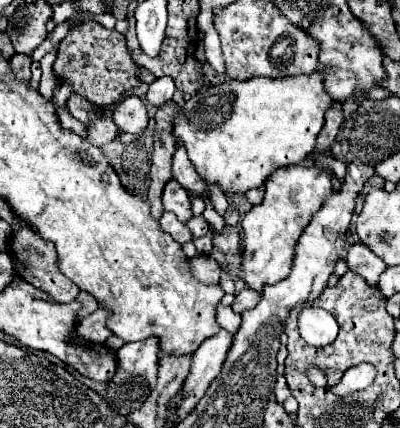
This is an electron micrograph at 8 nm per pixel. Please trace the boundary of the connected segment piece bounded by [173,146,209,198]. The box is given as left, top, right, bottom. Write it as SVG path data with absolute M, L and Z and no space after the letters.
M177 146L175 156L173 156L173 178L187 190L193 192L195 196L205 196L209 194L209 186L197 176L193 164L187 158L187 152L183 146Z

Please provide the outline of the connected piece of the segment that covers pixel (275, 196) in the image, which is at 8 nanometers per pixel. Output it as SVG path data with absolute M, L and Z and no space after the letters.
M303 164L279 168L265 182L263 202L253 206L241 220L243 232L243 260L239 266L239 276L247 288L261 294L265 284L277 284L287 278L293 264L293 250L311 216L323 206L331 194L331 172L321 168L309 168Z

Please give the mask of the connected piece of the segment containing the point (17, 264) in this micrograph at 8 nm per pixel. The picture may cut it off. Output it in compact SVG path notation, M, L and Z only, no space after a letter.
M21 226L21 230L17 232L17 236L13 236L9 240L9 246L11 246L11 252L13 252L11 254L13 268L15 268L15 272L23 280L27 280L29 284L33 284L37 290L49 294L51 300L55 300L59 304L69 304L69 302L73 302L77 298L79 288L59 272L59 268L57 268L57 252L55 252L55 246L51 242L41 240L31 228Z

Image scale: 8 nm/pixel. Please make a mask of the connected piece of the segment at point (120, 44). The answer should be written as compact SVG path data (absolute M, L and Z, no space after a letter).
M87 20L81 24L81 28L71 28L71 32L61 40L53 72L59 82L69 82L73 86L73 92L100 107L117 104L127 90L139 84L139 78L135 74L137 64L131 60L125 36L117 30L103 28L95 20Z

